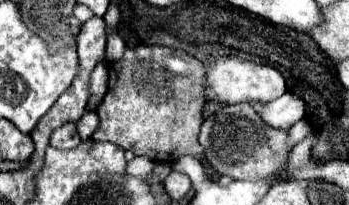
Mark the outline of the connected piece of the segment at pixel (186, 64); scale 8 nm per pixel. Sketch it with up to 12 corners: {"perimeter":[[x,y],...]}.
{"perimeter":[[156,45],[110,61],[94,141],[202,157],[202,63]]}

